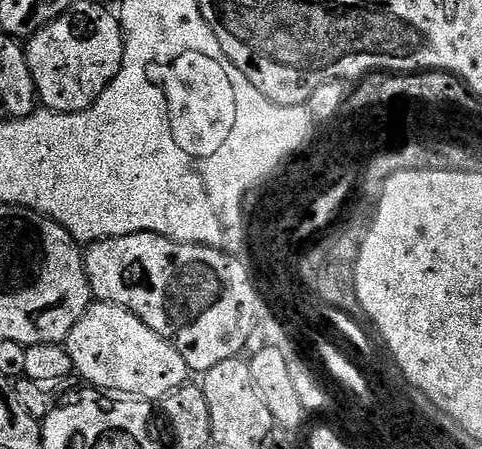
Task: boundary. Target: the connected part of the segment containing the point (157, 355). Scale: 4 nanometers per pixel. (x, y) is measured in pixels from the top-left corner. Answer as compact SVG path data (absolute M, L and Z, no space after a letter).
M95 303L88 309L87 314L80 319L69 331L65 342L68 359L71 360L72 370L80 373L89 384L95 385L96 390L110 391L115 395L130 395L148 403L162 402L175 389L188 384L189 370L185 359L161 335L157 335L137 315L133 315L125 307L110 303Z

